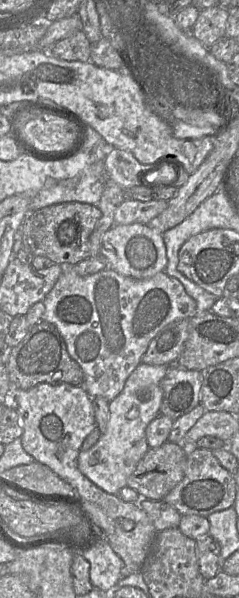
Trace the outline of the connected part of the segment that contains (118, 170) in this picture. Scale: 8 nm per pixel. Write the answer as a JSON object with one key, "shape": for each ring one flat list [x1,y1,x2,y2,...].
{"shape":[[108,148,105,157,106,177,125,190,144,184,143,176,159,164,141,164,129,151]]}

